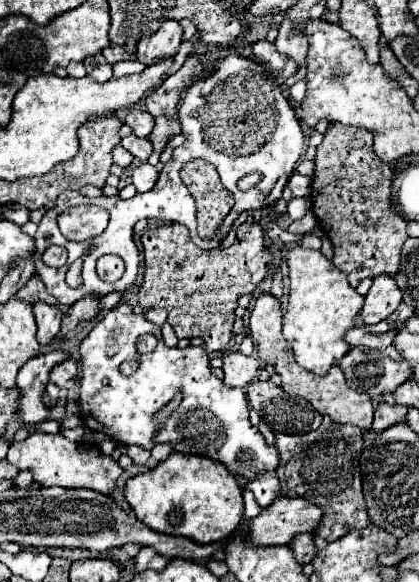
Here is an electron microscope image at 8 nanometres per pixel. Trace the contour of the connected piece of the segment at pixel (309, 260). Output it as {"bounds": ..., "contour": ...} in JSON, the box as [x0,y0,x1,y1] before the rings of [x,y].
{"bounds":[283,245,363,375],"contour":[[[295,245],[287,249],[289,263],[289,305],[283,315],[283,337],[291,343],[295,361],[315,373],[327,375],[331,365],[339,363],[351,351],[345,333],[357,325],[357,315],[363,309],[363,297],[349,285],[347,275],[339,271],[321,251]]]}

